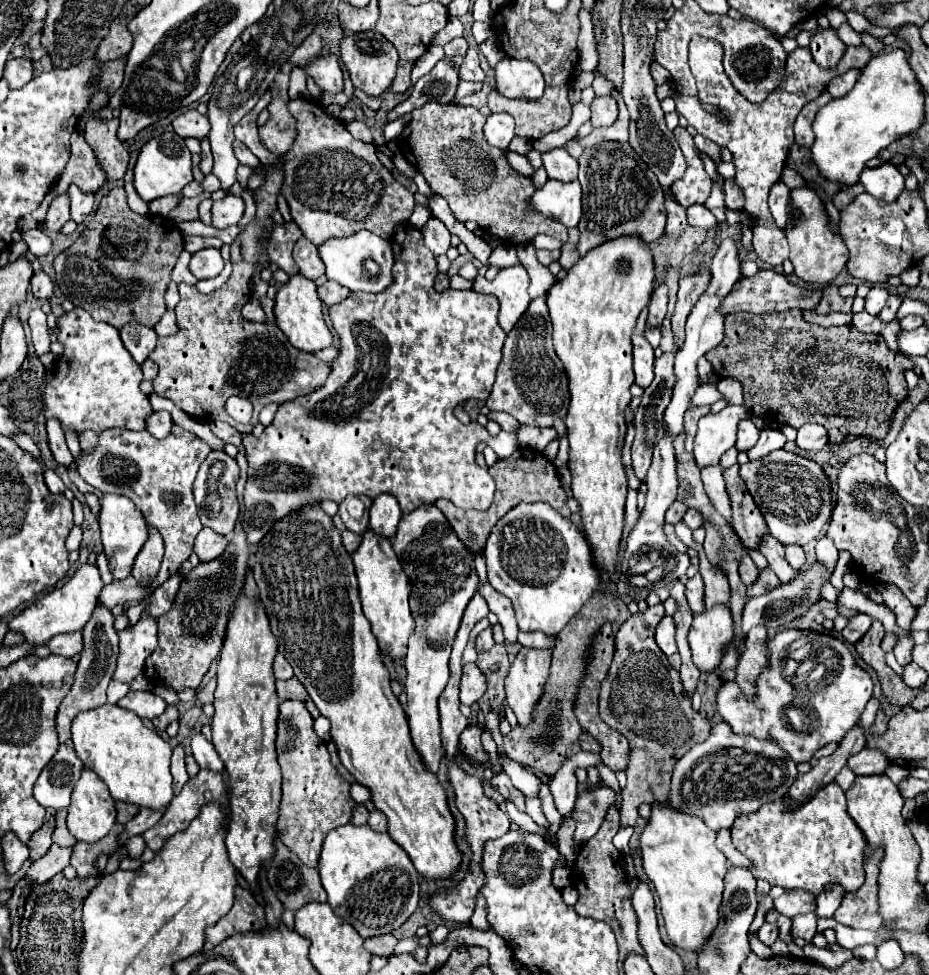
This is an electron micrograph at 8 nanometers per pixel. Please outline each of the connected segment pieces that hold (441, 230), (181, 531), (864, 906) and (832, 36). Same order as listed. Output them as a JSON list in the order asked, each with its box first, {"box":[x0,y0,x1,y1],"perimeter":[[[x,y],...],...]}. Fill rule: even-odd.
[{"box":[420,219,450,255],"perimeter":[[[428,219],[428,223],[420,231],[422,231],[422,237],[424,237],[424,245],[434,255],[442,255],[442,253],[448,251],[450,231],[446,229],[446,225],[440,219]]]},{"box":[76,425,210,609],"perimeter":[[[172,425],[172,431],[166,439],[152,439],[148,431],[130,431],[122,427],[104,429],[98,437],[98,445],[92,451],[80,449],[76,457],[76,471],[82,475],[86,483],[102,493],[124,495],[134,501],[134,505],[144,515],[146,523],[154,525],[164,539],[164,559],[160,571],[150,587],[142,587],[132,575],[124,581],[112,581],[100,593],[100,599],[112,609],[118,603],[140,601],[144,593],[152,593],[160,583],[164,583],[170,575],[174,575],[182,563],[190,557],[194,539],[202,529],[198,521],[198,507],[192,499],[192,483],[202,465],[204,457],[210,453],[210,445],[202,439],[194,437],[190,431]]]},{"box":[834,863,880,931],"perimeter":[[[866,863],[866,883],[856,893],[846,893],[834,917],[836,923],[876,931],[880,927],[880,915],[876,913],[876,863]]]},{"box":[810,27,846,69],"perimeter":[[[828,27],[828,29],[822,29],[820,33],[812,35],[810,49],[812,49],[812,55],[818,61],[818,65],[832,69],[832,67],[836,67],[836,63],[844,55],[846,45],[836,35],[836,29]]]}]

